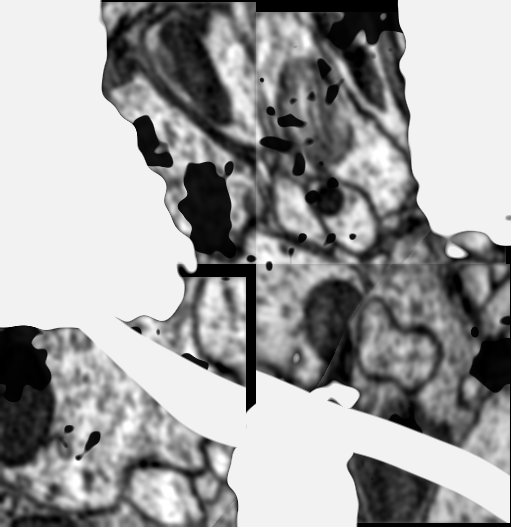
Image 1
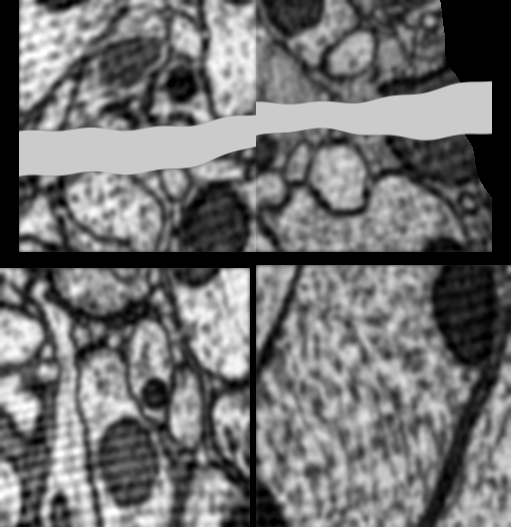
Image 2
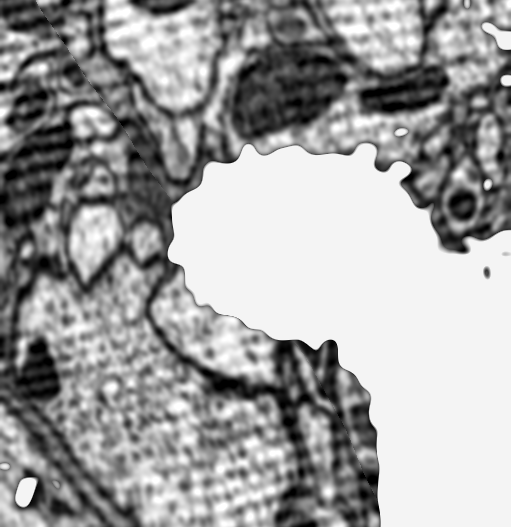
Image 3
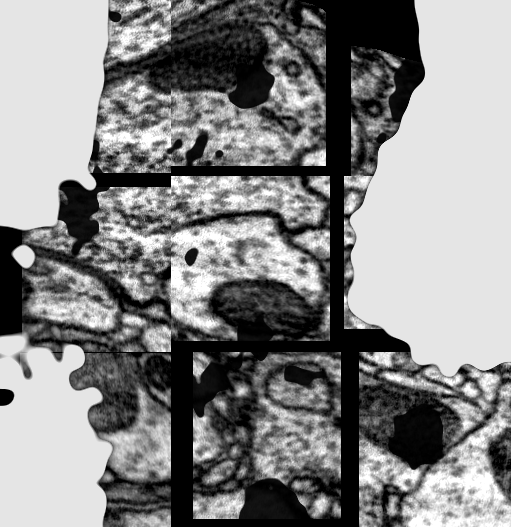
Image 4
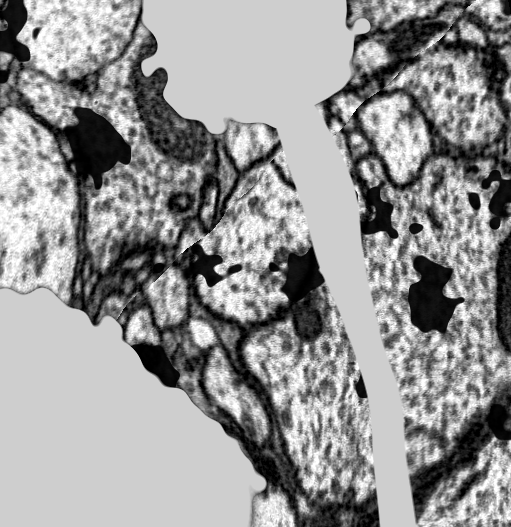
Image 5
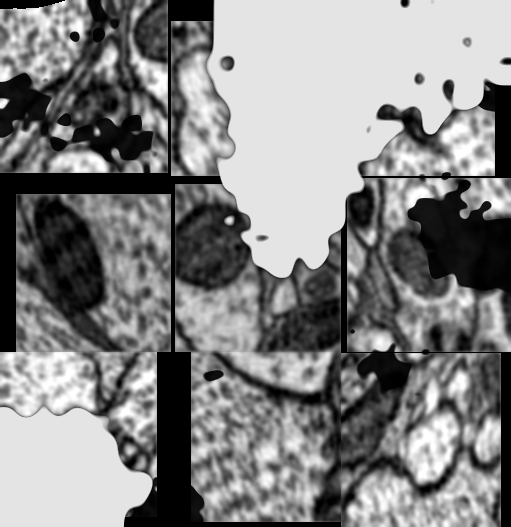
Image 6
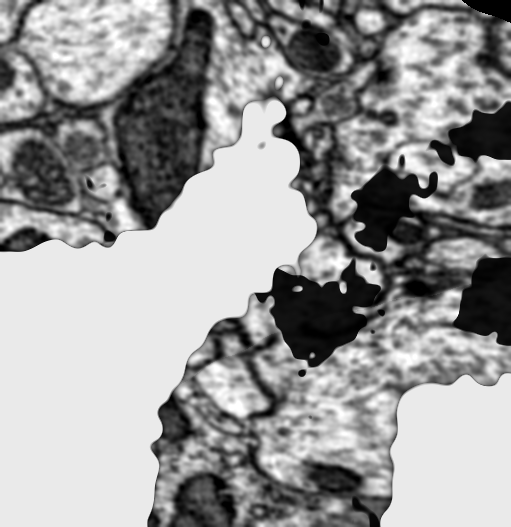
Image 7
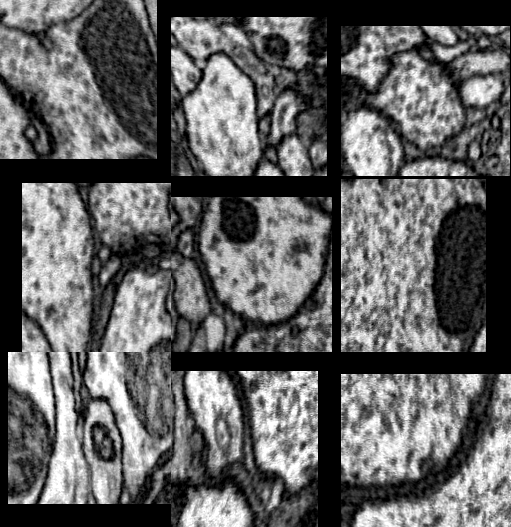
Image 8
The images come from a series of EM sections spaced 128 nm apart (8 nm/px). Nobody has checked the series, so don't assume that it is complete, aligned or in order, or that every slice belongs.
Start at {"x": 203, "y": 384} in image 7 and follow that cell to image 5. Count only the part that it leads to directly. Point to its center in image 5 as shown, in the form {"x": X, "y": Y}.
{"x": 400, "y": 137}

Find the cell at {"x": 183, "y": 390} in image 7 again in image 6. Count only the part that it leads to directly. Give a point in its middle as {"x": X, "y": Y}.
{"x": 459, "y": 387}

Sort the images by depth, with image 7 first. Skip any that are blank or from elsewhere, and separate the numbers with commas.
7, 3, 6, 2, 1, 4, 8, 5

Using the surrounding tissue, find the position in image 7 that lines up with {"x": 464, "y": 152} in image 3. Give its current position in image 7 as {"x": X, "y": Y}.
{"x": 266, "y": 19}

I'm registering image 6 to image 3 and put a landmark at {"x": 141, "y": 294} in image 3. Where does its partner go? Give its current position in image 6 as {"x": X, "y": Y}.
{"x": 489, "y": 507}

